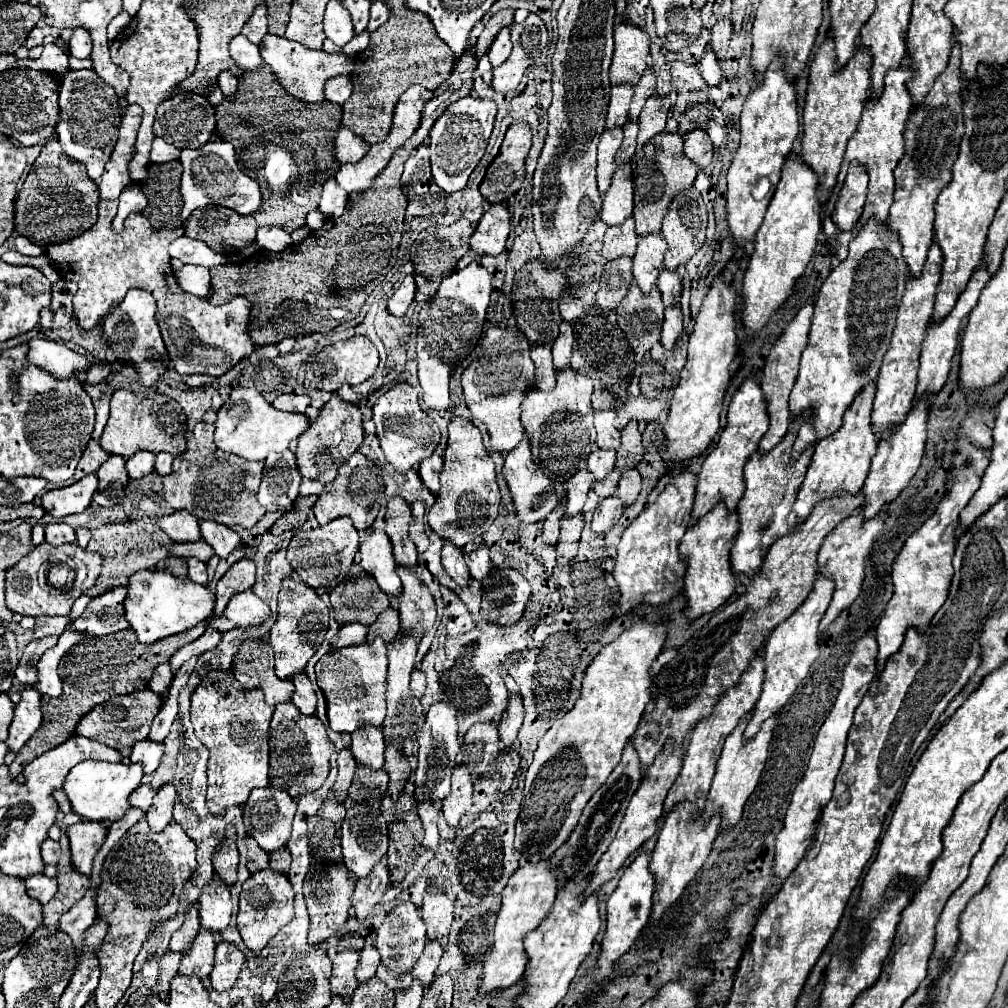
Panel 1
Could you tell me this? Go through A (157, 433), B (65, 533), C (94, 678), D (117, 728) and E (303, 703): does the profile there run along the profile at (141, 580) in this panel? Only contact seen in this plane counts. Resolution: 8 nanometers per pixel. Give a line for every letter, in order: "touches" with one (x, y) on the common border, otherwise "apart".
A: apart
B: apart
C: touches (163, 638)
D: apart
E: apart

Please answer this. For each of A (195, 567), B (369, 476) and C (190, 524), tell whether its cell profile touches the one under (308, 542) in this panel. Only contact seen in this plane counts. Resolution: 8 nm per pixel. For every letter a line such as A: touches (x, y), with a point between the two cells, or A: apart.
A: apart
B: touches (340, 517)
C: apart

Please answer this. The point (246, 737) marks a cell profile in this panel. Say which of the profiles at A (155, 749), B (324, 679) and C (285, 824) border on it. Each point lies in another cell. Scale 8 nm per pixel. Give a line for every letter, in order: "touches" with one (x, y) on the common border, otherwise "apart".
A: apart
B: apart
C: touches (251, 791)

